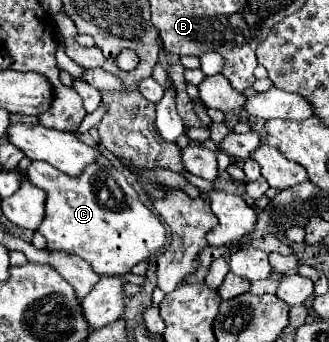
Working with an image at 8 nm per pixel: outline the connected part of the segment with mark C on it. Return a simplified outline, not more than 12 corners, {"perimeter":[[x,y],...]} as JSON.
{"perimeter":[[34,160],[38,232],[98,276],[166,246],[116,164],[68,176]]}

